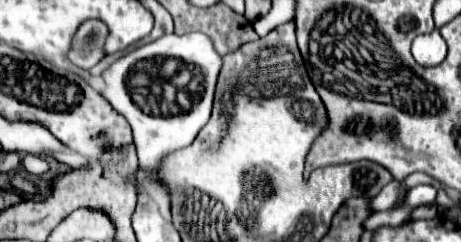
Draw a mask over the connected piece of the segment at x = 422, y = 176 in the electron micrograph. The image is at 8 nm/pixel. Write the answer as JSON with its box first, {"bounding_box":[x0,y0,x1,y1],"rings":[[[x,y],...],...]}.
{"bounding_box":[405,173,443,189],"rings":[[[413,173],[405,179],[405,187],[417,187],[417,185],[433,185],[435,189],[443,189],[443,185],[433,177],[429,177],[427,173]]]}

